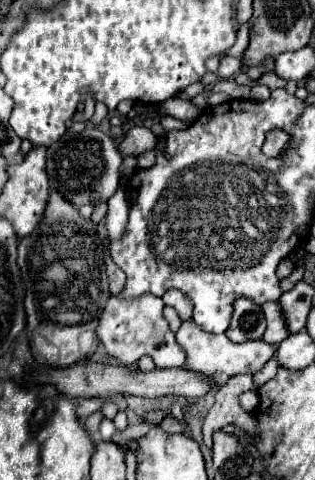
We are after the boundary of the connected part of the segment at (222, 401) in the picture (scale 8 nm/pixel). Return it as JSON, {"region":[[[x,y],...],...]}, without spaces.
{"region":[[[238,375],[230,377],[230,381],[216,393],[216,403],[210,409],[210,413],[204,419],[204,445],[212,447],[212,431],[222,429],[228,423],[234,423],[242,427],[248,435],[258,437],[258,423],[254,417],[250,417],[248,411],[240,407],[240,395],[246,391],[258,391],[258,387],[252,381],[252,375]]]}

